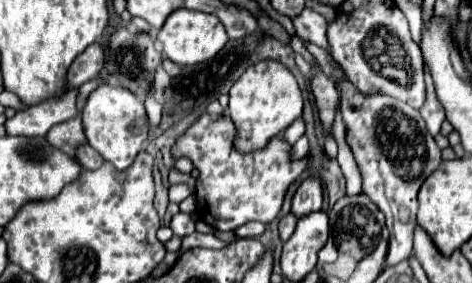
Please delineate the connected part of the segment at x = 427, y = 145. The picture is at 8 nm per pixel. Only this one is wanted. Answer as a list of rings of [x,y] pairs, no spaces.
[[[341,67],[333,69],[341,91],[341,117],[345,123],[345,141],[351,147],[363,177],[363,195],[367,195],[383,213],[391,233],[385,267],[391,267],[413,251],[413,231],[417,215],[417,193],[423,181],[441,165],[441,149],[425,127],[421,113],[389,95],[361,93]]]

